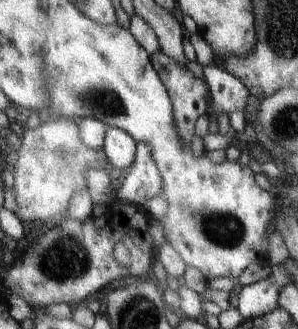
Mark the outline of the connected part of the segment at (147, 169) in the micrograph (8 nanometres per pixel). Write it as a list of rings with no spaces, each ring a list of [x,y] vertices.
[[[138,142],[130,172],[115,196],[122,202],[142,205],[149,198],[162,197],[164,180],[154,162],[154,148],[146,142]]]

